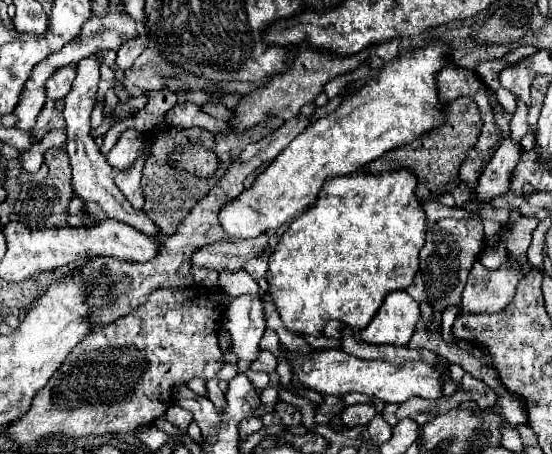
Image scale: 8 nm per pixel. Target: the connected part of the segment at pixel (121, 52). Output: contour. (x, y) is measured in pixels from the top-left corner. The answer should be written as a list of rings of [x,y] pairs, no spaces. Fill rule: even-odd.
[[[145,36],[135,38],[135,40],[127,40],[127,42],[117,50],[117,60],[115,60],[117,68],[119,68],[119,70],[127,70],[127,68],[133,64],[133,60],[143,52],[143,48],[145,48],[147,44],[149,44],[149,40],[147,40]]]

